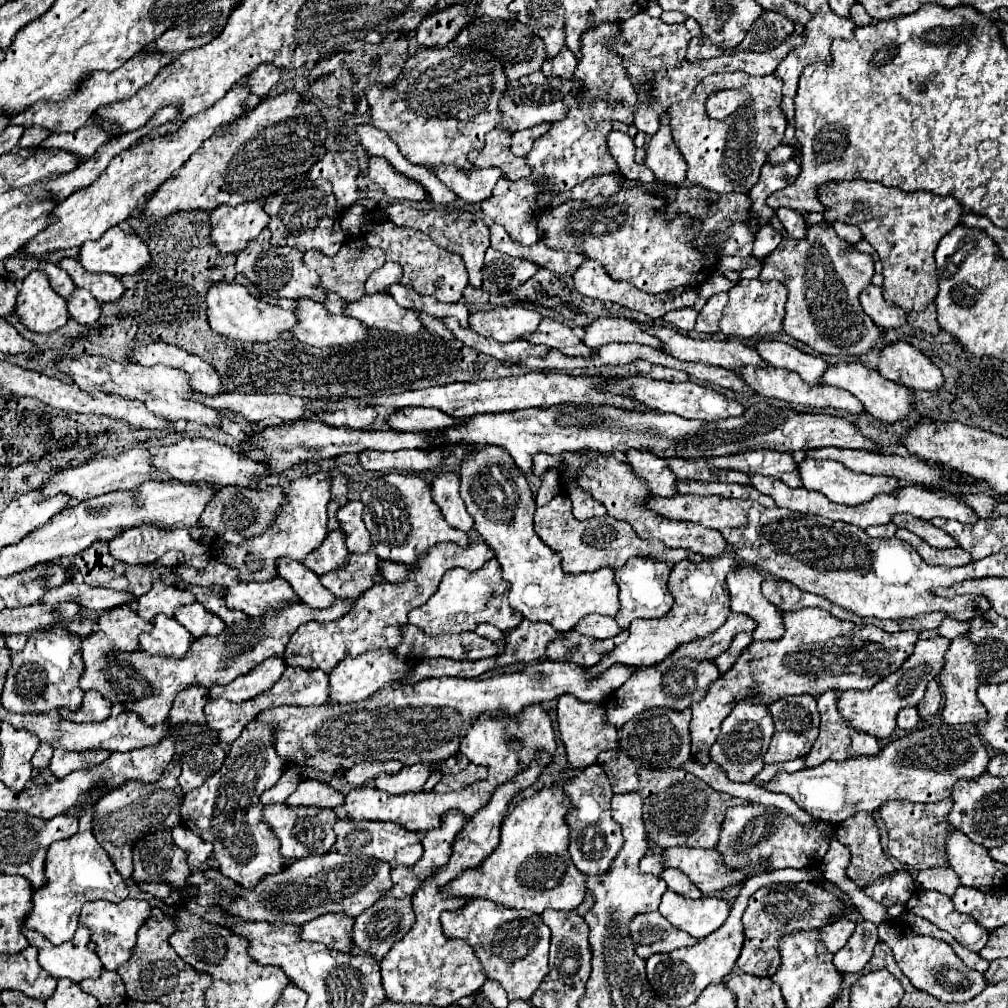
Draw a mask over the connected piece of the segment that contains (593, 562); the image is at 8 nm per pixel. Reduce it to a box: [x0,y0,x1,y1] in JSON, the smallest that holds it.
[534,496,692,574]

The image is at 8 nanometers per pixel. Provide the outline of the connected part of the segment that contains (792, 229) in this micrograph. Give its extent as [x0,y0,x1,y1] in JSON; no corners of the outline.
[776,208,808,240]

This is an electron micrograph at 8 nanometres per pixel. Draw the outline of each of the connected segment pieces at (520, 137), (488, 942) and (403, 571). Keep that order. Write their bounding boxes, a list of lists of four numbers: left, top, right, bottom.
[[510,122,550,156],[442,898,550,1000],[380,562,408,582]]

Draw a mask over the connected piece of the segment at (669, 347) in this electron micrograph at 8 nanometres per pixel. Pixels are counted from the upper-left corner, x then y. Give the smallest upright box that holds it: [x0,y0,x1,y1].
[644,326,768,374]

